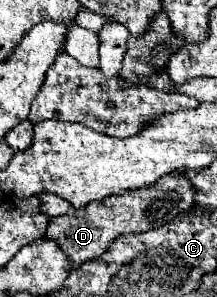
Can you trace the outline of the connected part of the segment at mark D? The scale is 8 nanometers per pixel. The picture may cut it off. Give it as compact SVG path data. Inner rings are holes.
M178 169L174 173L168 173L166 177L160 177L154 185L146 185L146 189L132 189L120 193L118 197L104 197L102 201L88 203L78 211L74 209L62 217L52 217L46 237L56 239L58 245L72 259L72 267L78 267L84 261L102 255L118 235L142 233L162 227L178 213L188 211L192 205L194 187L190 185L190 179L184 175L184 169Z

